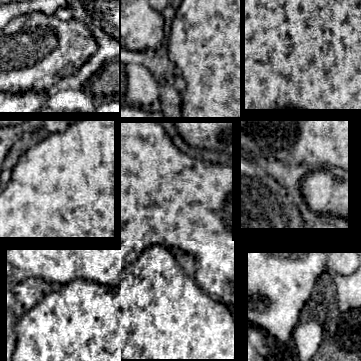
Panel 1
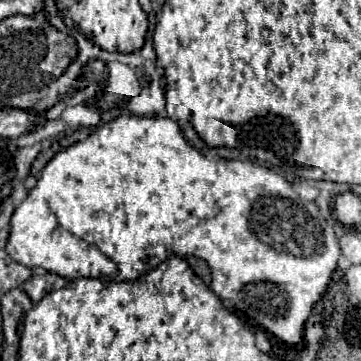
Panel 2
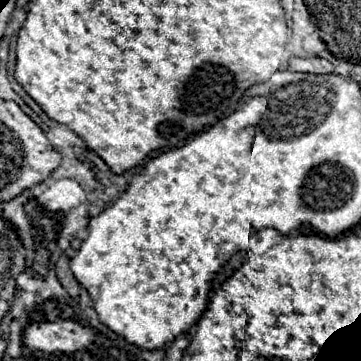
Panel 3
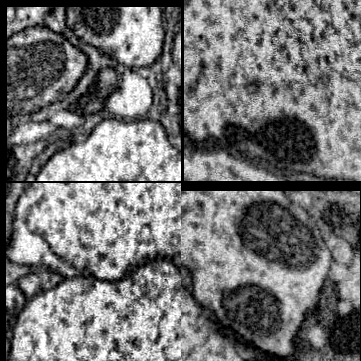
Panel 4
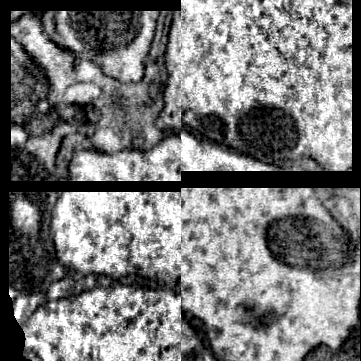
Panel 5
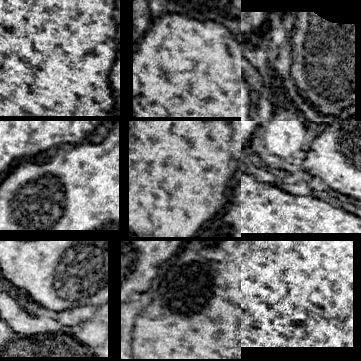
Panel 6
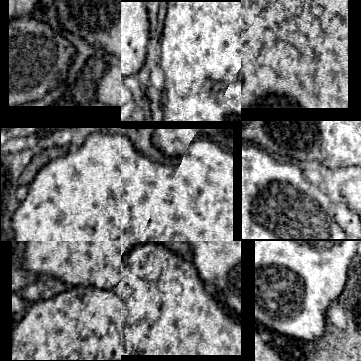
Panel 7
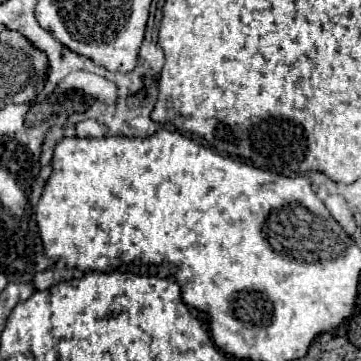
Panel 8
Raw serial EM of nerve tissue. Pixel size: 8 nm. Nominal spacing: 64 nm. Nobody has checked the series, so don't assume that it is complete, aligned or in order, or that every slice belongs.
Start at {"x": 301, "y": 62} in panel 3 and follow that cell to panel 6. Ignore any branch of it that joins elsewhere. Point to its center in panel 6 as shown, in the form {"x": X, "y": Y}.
{"x": 70, "y": 318}

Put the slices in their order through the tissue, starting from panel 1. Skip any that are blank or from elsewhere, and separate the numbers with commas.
1, 2, 4, 7, 6, 3, 8, 5

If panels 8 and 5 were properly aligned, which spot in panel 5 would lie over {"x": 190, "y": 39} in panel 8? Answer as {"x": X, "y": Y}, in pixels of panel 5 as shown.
{"x": 181, "y": 29}

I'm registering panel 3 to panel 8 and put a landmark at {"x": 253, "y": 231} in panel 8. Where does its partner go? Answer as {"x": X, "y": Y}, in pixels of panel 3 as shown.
{"x": 267, "y": 141}

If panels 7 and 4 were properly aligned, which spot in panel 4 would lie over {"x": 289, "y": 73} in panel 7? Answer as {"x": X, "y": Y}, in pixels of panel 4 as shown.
{"x": 299, "y": 97}

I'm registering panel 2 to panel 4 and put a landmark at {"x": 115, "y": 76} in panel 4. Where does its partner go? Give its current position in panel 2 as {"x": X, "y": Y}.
{"x": 95, "y": 65}

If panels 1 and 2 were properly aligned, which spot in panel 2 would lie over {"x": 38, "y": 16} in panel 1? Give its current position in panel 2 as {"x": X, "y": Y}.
{"x": 27, "y": 20}

